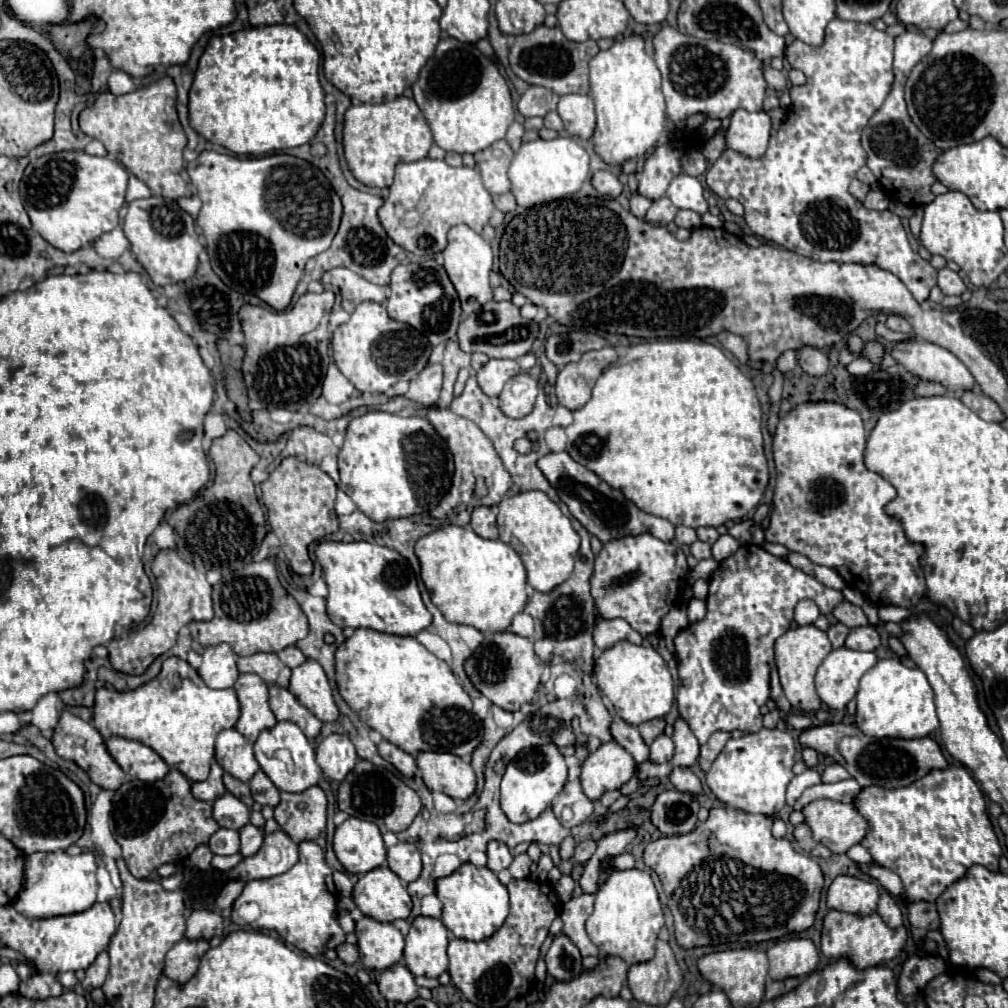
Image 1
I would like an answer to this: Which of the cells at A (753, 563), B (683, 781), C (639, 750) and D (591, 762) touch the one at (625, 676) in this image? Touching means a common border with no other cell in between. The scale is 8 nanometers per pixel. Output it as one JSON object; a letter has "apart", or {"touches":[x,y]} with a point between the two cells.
{"A":{"touches":[675,692]},"B":"apart","C":{"touches":[622,718]},"D":"apart"}

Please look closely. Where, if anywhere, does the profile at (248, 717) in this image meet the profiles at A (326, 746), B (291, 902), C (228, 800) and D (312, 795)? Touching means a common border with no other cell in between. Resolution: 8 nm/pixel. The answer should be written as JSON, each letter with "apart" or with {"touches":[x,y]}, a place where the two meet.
{"A":"apart","B":"apart","C":"apart","D":"apart"}

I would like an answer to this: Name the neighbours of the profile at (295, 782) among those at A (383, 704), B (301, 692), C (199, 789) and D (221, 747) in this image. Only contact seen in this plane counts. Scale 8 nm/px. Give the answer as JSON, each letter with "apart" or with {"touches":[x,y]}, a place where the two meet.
{"A":"apart","B":"apart","C":"apart","D":{"touches":[255,756]}}

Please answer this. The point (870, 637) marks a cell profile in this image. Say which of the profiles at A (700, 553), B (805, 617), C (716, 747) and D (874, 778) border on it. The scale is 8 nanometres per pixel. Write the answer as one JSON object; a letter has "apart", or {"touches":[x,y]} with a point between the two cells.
{"A":"apart","B":"apart","C":"apart","D":"apart"}

